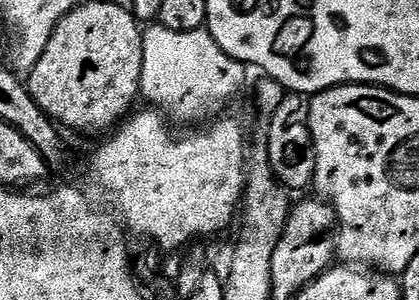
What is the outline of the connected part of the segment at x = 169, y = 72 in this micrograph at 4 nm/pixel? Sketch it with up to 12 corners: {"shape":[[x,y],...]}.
{"shape":[[205,27],[142,34],[141,96],[171,122],[225,114],[247,66]]}

